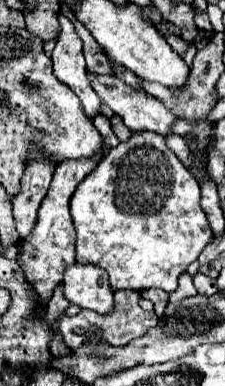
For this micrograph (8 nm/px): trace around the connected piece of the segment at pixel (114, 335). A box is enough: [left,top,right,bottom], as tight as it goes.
[59,291,159,349]

